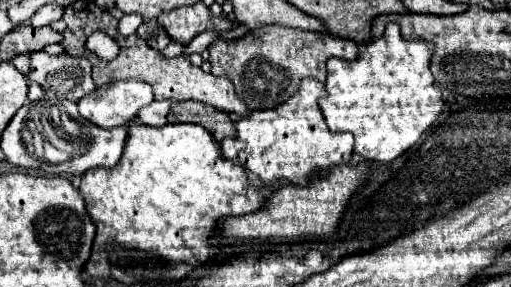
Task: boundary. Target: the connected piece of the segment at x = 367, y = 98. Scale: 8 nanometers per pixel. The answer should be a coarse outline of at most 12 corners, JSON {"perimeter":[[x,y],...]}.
{"perimeter":[[391,22],[327,60],[319,108],[353,152],[391,162],[435,122],[433,46]]}

